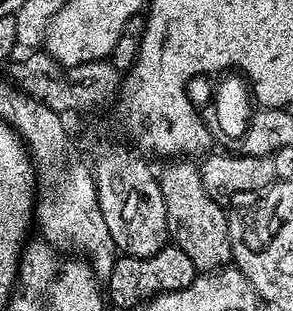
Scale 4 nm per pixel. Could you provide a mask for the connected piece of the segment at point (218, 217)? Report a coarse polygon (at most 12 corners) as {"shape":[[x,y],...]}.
{"shape":[[187,158],[159,172],[169,239],[215,272],[233,259],[230,217]]}

